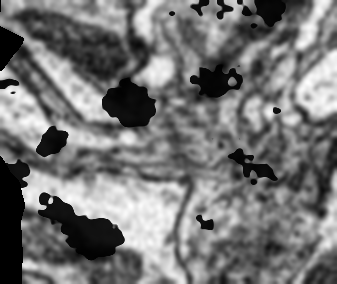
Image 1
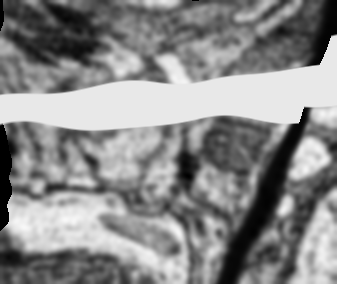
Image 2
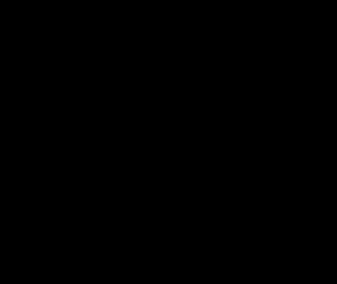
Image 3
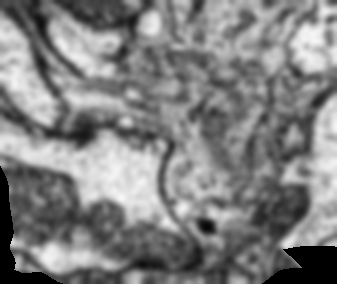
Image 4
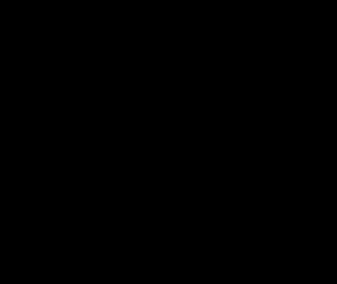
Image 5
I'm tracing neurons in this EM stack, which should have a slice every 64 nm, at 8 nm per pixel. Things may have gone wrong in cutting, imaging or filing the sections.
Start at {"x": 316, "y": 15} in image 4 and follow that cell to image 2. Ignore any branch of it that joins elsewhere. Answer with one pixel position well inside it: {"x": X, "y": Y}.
{"x": 308, "y": 156}

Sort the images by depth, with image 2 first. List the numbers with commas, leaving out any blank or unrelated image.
2, 1, 4

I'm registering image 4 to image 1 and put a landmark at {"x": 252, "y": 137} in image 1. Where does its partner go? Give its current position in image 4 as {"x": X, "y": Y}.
{"x": 230, "y": 90}

